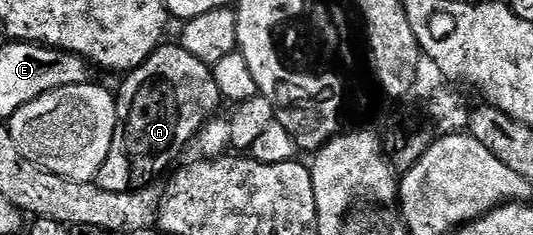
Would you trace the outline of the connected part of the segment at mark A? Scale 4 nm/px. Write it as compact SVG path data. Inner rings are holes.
M160 45L140 67L126 76L123 88L117 91L117 129L113 133L113 145L109 149L109 157L105 165L101 165L100 187L109 193L125 193L144 187L150 187L155 178L195 142L195 136L205 124L211 122L215 111L221 104L221 96L217 89L214 70L208 64L197 61L193 53L189 53L181 45Z

